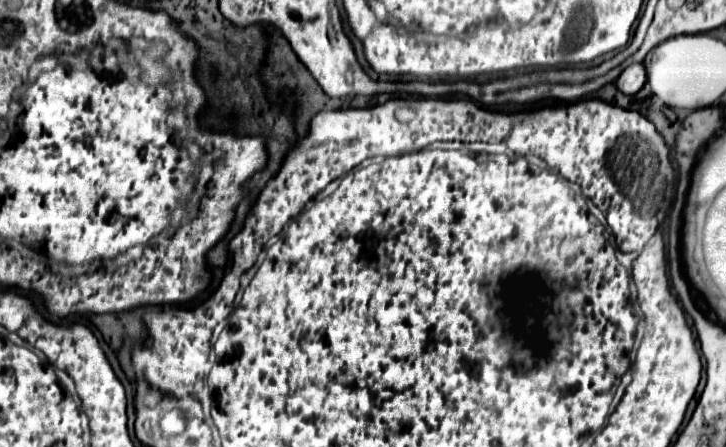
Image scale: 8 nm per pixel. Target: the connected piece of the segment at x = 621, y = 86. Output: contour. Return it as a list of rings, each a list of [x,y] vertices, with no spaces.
[[[641,63],[629,65],[629,67],[619,75],[619,79],[615,81],[615,87],[617,87],[621,93],[625,93],[625,95],[635,95],[635,93],[643,87],[645,77],[647,77],[647,73],[645,73],[645,67],[643,67]]]

